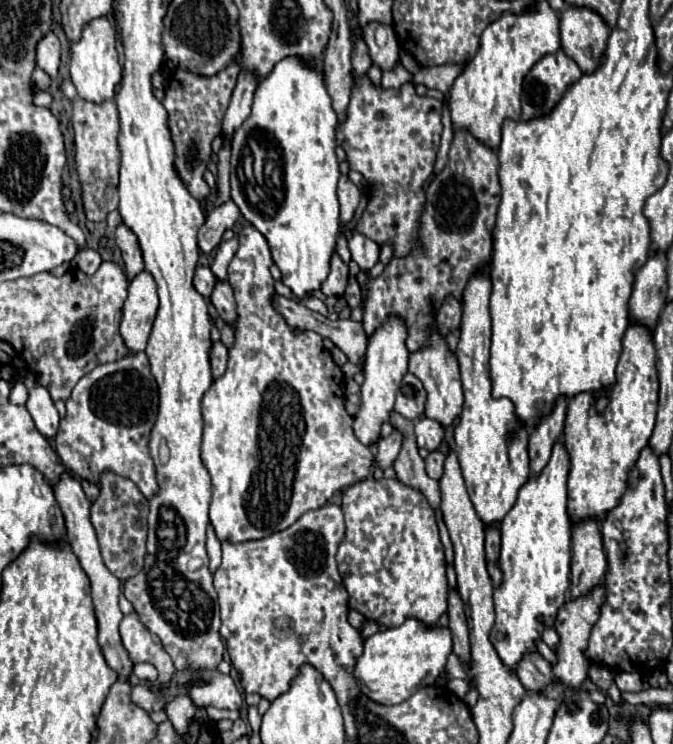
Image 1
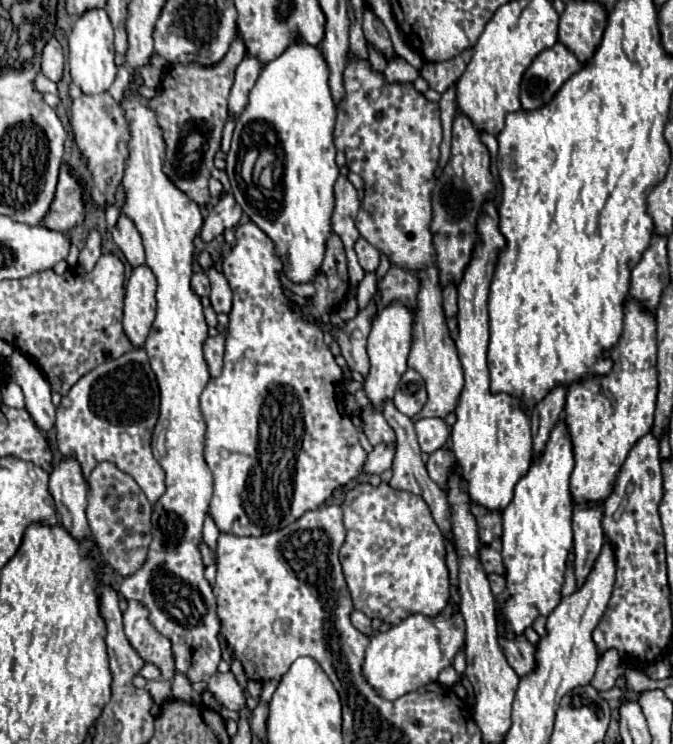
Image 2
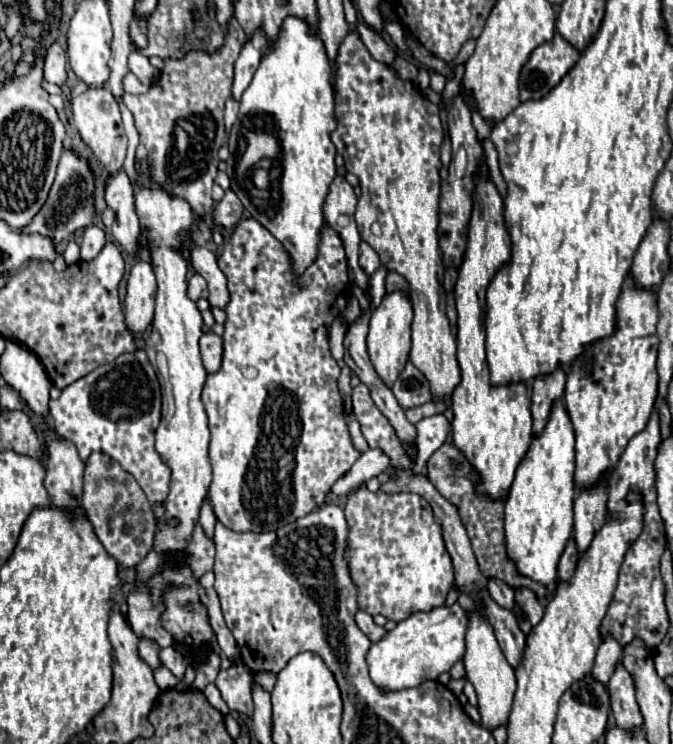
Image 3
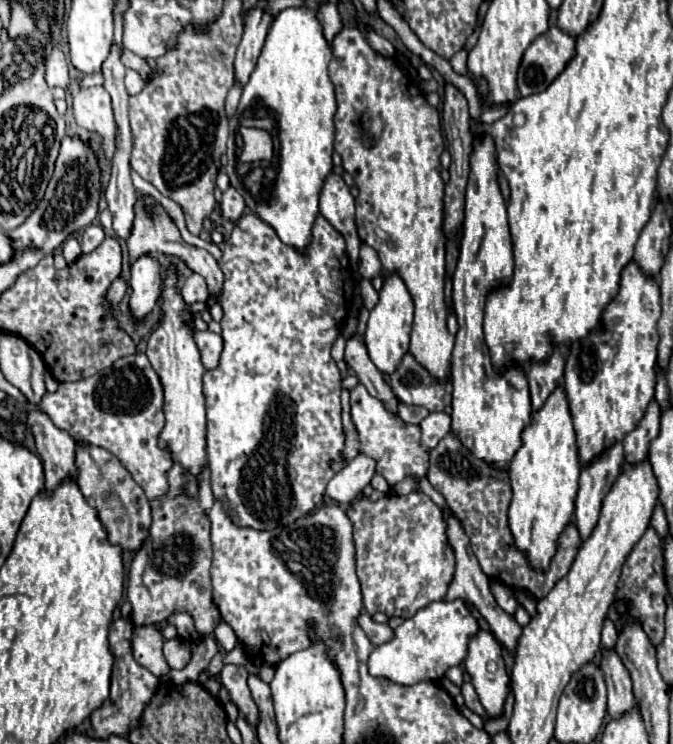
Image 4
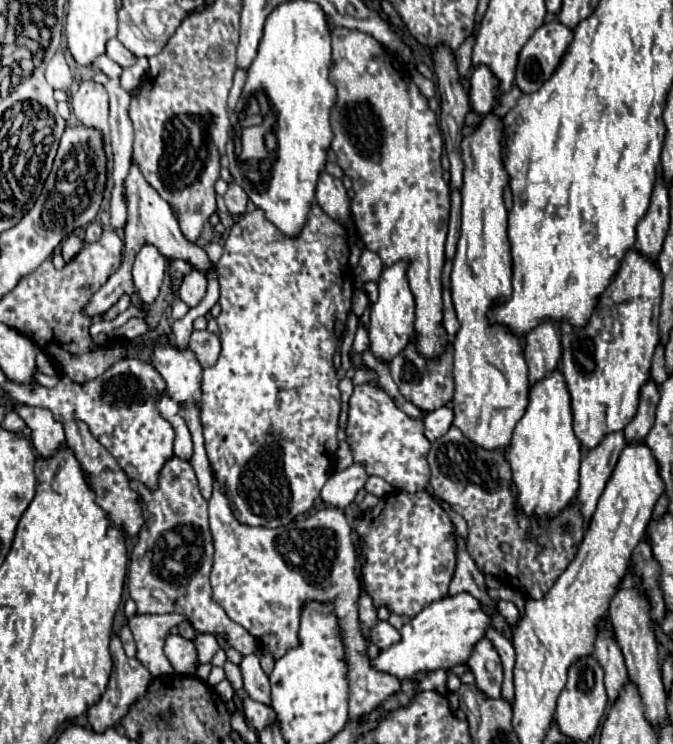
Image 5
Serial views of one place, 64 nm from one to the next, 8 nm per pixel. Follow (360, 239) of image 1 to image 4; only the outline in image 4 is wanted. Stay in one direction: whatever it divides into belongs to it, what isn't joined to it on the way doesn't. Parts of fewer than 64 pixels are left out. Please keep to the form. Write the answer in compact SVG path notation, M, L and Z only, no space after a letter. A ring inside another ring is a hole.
M362 244L360 248L360 266L358 266L362 278L372 280L374 276L382 274L382 264L378 260L378 254L374 248L368 248L368 244Z

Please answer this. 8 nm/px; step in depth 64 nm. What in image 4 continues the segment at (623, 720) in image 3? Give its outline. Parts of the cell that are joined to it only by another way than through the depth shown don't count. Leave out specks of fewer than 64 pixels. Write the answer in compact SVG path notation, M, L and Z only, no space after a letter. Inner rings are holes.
M606 652L602 656L602 672L608 688L608 714L616 720L616 716L624 716L624 712L636 704L632 694L632 680L616 652Z

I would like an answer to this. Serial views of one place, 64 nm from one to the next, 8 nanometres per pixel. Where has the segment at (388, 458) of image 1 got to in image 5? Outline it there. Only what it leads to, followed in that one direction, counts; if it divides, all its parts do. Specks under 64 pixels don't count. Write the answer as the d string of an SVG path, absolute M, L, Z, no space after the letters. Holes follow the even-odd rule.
M352 464L346 470L338 470L334 476L330 476L320 496L324 502L336 508L346 508L348 504L352 504L358 490L364 488L366 480L368 474L364 472L364 468L360 468L360 464Z

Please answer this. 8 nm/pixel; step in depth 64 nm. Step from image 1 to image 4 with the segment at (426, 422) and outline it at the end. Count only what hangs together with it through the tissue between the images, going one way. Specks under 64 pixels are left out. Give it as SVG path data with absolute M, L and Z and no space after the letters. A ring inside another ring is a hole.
M432 412L420 422L422 444L426 450L436 448L436 444L450 432L450 416L444 412ZM407 476L403 481L396 484L392 489L393 492L398 495L406 495L416 489L416 480L411 477Z

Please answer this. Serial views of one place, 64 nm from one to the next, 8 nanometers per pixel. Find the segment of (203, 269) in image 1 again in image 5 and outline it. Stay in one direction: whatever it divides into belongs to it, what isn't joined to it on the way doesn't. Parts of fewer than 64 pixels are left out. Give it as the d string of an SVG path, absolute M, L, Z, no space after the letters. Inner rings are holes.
M192 270L192 272L184 278L178 296L180 296L180 300L182 300L184 304L188 304L188 306L198 306L200 300L206 296L206 276L204 276L202 272Z

